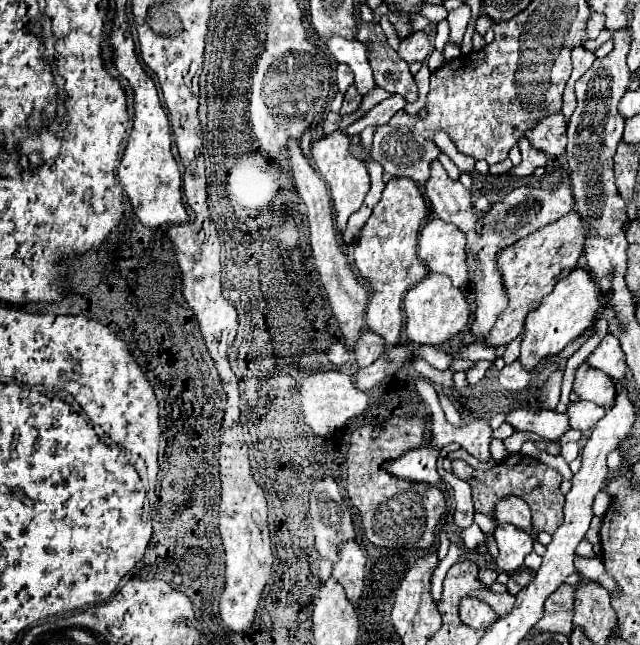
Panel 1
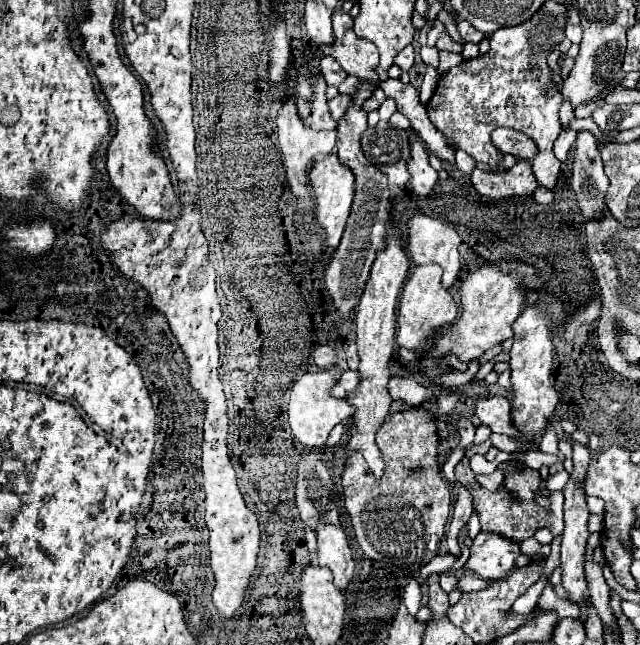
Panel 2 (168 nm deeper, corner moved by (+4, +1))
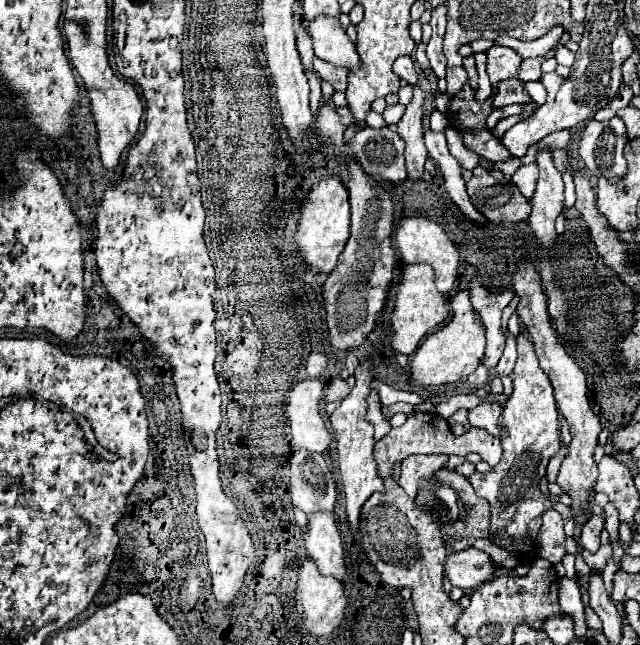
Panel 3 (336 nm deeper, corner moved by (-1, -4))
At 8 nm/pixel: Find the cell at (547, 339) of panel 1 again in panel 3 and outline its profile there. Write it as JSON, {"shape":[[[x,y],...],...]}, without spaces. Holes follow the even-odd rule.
{"shape":[[[525,335],[517,337],[517,355],[519,357],[513,371],[515,389],[501,415],[501,425],[505,427],[501,437],[503,459],[489,473],[475,471],[469,481],[475,493],[491,503],[491,533],[501,535],[497,543],[507,551],[515,551],[521,557],[527,557],[533,551],[533,543],[523,543],[521,539],[527,533],[531,539],[535,539],[541,527],[541,513],[551,509],[551,501],[539,489],[539,479],[543,477],[549,459],[559,451],[561,435],[553,385],[547,373],[539,367],[535,347]]]}

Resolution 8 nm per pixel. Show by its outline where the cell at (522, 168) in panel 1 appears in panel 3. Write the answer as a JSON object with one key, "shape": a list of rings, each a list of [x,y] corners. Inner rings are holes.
{"shape":[[[481,165],[473,169],[467,193],[489,221],[521,221],[531,213],[531,201],[521,195],[513,181],[496,182]]]}

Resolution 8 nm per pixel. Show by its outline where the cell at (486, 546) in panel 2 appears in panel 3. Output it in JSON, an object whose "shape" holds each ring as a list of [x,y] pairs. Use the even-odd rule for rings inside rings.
{"shape":[[[465,549],[451,553],[445,561],[445,573],[455,587],[471,591],[497,575],[495,561],[479,549]]]}

